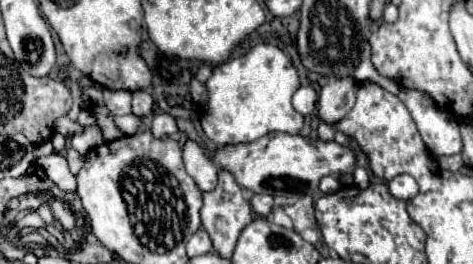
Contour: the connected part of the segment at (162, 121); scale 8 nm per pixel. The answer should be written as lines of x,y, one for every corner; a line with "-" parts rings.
159,113
153,117
153,123
151,123
151,133
155,137
167,137
167,135
173,135
177,131
177,123
175,123
175,117
169,115
169,113

